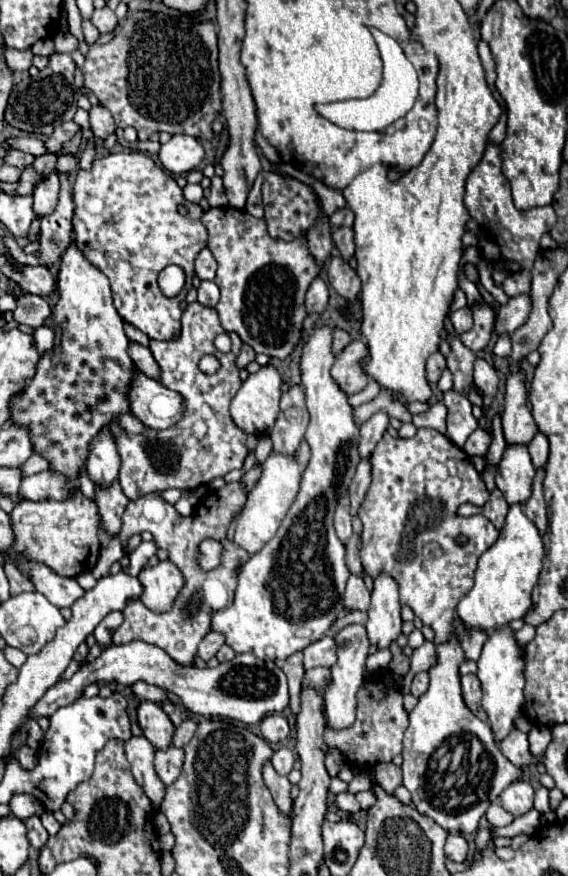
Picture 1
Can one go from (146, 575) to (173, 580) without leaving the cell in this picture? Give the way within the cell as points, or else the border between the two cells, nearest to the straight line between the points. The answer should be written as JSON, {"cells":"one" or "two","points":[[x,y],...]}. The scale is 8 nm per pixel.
{"cells":"one","points":[[161,575]]}

